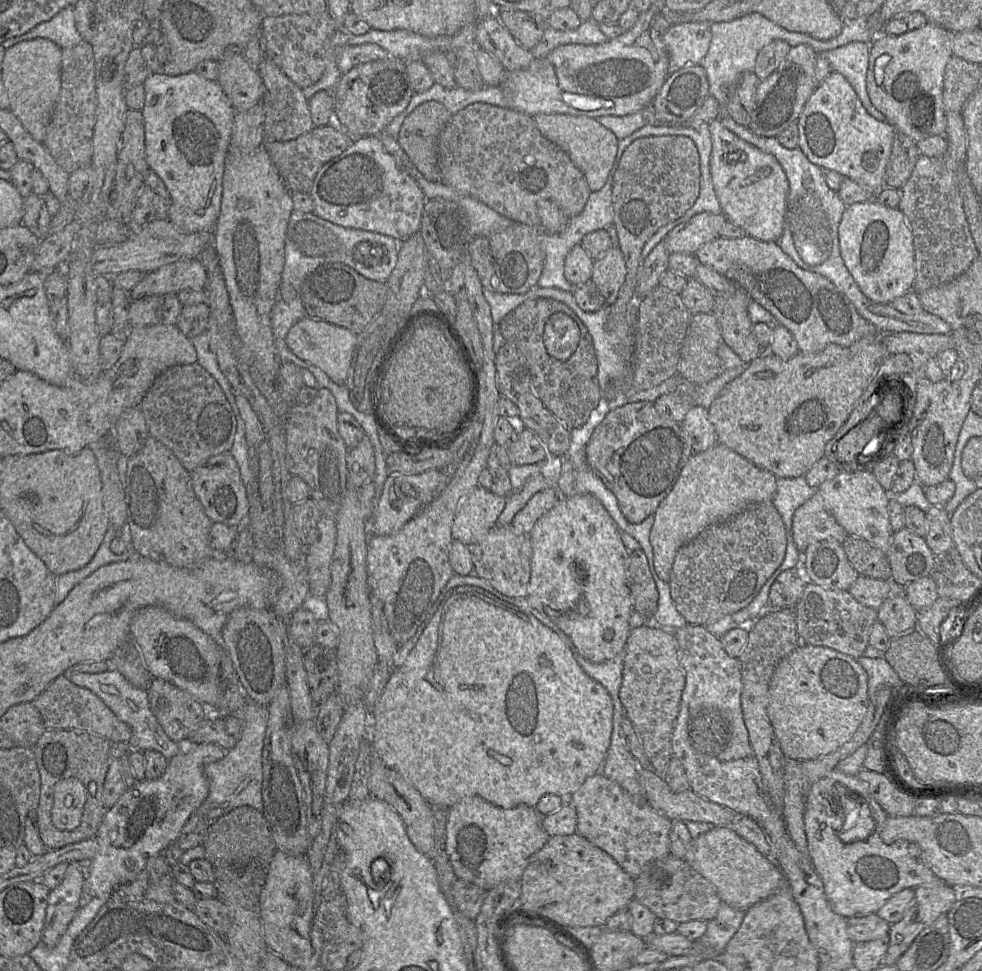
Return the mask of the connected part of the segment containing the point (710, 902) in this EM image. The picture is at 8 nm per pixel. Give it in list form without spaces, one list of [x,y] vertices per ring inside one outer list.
[[[670,853],[646,866],[634,879],[635,899],[647,907],[657,918],[669,919],[677,924],[693,920],[709,921],[715,917],[721,899],[715,886],[695,871],[685,859]]]

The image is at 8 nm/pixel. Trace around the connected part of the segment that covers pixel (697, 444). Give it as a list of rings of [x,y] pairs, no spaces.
[[[694,405],[686,413],[681,426],[690,436],[694,453],[708,450],[717,443],[713,424],[708,419],[708,409]]]

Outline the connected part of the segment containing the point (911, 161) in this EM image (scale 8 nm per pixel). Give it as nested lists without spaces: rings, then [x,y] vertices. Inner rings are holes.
[[[896,131],[885,172],[886,187],[900,190],[910,178],[919,156],[917,144],[907,135]]]

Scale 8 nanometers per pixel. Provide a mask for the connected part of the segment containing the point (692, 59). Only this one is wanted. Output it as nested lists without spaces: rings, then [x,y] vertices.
[[[686,22],[672,25],[662,40],[669,55],[668,76],[687,65],[701,64],[712,33],[709,22]]]

